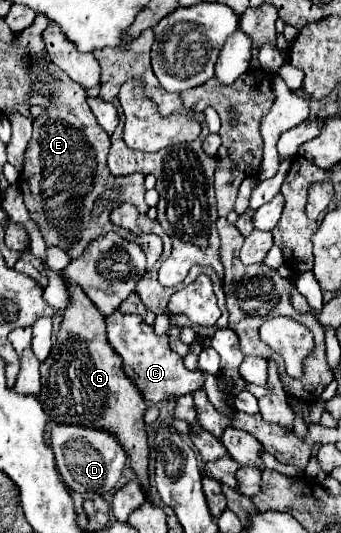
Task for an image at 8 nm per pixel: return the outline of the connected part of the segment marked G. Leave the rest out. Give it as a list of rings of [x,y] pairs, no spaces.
[[[69,285],[69,303],[63,313],[61,329],[57,333],[57,345],[53,345],[49,357],[41,363],[41,393],[39,401],[53,423],[65,425],[97,425],[111,429],[119,435],[119,443],[125,447],[131,467],[141,479],[143,489],[149,489],[147,459],[149,445],[143,423],[147,403],[135,383],[123,373],[121,357],[111,349],[105,335],[105,317],[91,303],[79,285]]]

